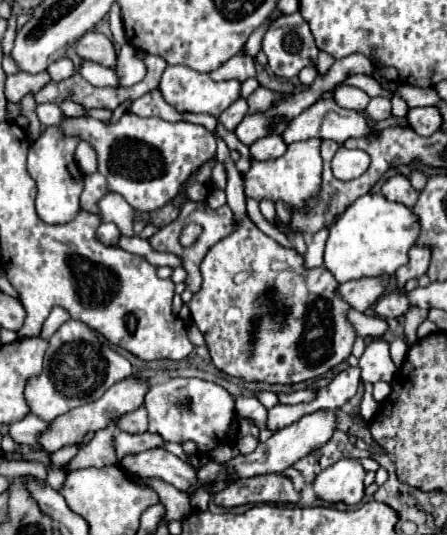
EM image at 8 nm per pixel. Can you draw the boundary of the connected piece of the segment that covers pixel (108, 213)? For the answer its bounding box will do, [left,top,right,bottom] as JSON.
[98,191,134,235]

